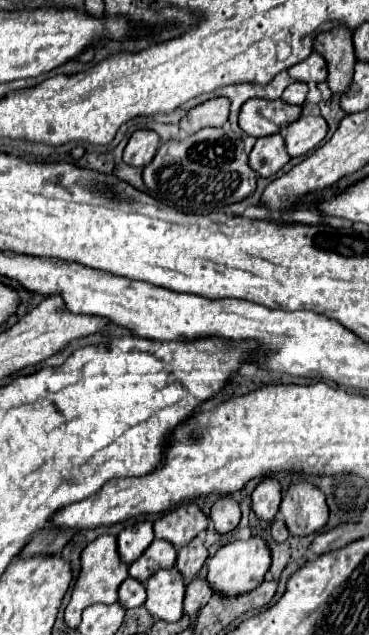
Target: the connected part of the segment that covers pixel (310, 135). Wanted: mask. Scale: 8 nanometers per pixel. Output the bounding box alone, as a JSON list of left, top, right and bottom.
[286,115,328,157]

